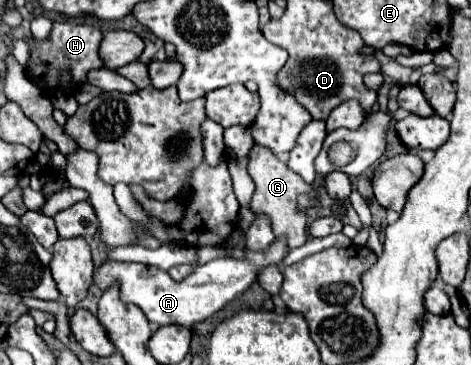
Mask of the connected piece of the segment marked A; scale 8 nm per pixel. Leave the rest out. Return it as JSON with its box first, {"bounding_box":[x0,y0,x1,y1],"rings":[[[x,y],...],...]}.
{"bounding_box":[94,238,288,328],"rings":[[[276,238],[262,252],[246,250],[244,260],[236,260],[236,258],[226,256],[226,258],[216,258],[212,262],[206,262],[206,264],[198,266],[182,282],[174,282],[168,276],[168,272],[154,268],[154,266],[108,260],[94,272],[94,284],[102,292],[108,290],[112,284],[118,284],[120,300],[140,306],[152,324],[158,324],[158,326],[180,324],[180,326],[190,328],[192,324],[206,320],[208,316],[212,316],[220,308],[224,308],[228,302],[232,302],[236,296],[246,292],[258,280],[260,270],[264,270],[266,266],[272,266],[272,264],[278,264],[280,260],[286,258],[286,254],[288,254],[286,238]]]}

